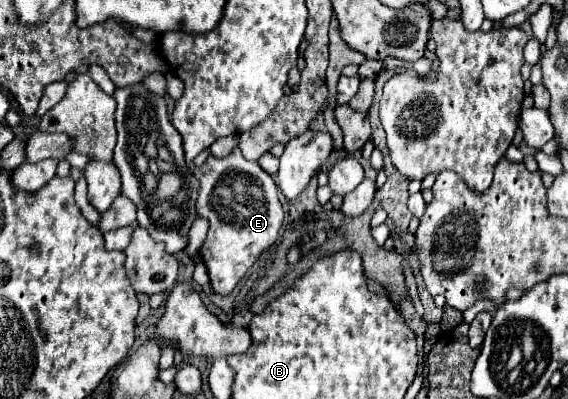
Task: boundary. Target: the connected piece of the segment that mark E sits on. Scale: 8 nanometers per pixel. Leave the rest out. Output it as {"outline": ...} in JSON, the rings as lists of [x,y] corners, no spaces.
{"outline":[[[239,148],[227,158],[209,160],[193,168],[193,176],[199,182],[197,190],[197,214],[209,220],[209,232],[199,256],[209,272],[213,292],[225,296],[231,294],[247,270],[279,240],[283,224],[283,206],[279,202],[279,188],[273,178],[257,164],[243,160]]]}

